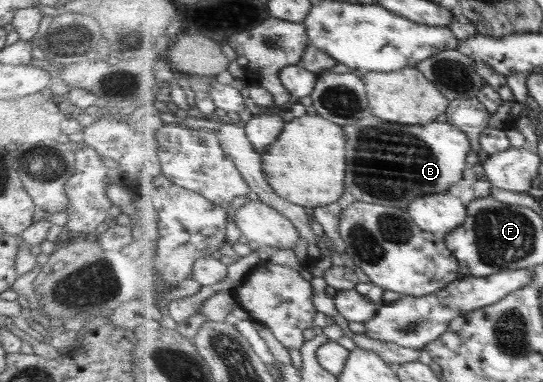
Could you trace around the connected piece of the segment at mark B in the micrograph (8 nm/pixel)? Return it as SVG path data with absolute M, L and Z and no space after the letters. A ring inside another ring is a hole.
M371 114L353 125L344 125L347 131L347 192L334 206L317 207L316 219L334 242L338 254L347 254L340 227L343 212L355 202L391 204L408 209L418 198L449 191L464 177L472 152L468 133L449 121L427 125L406 125Z

